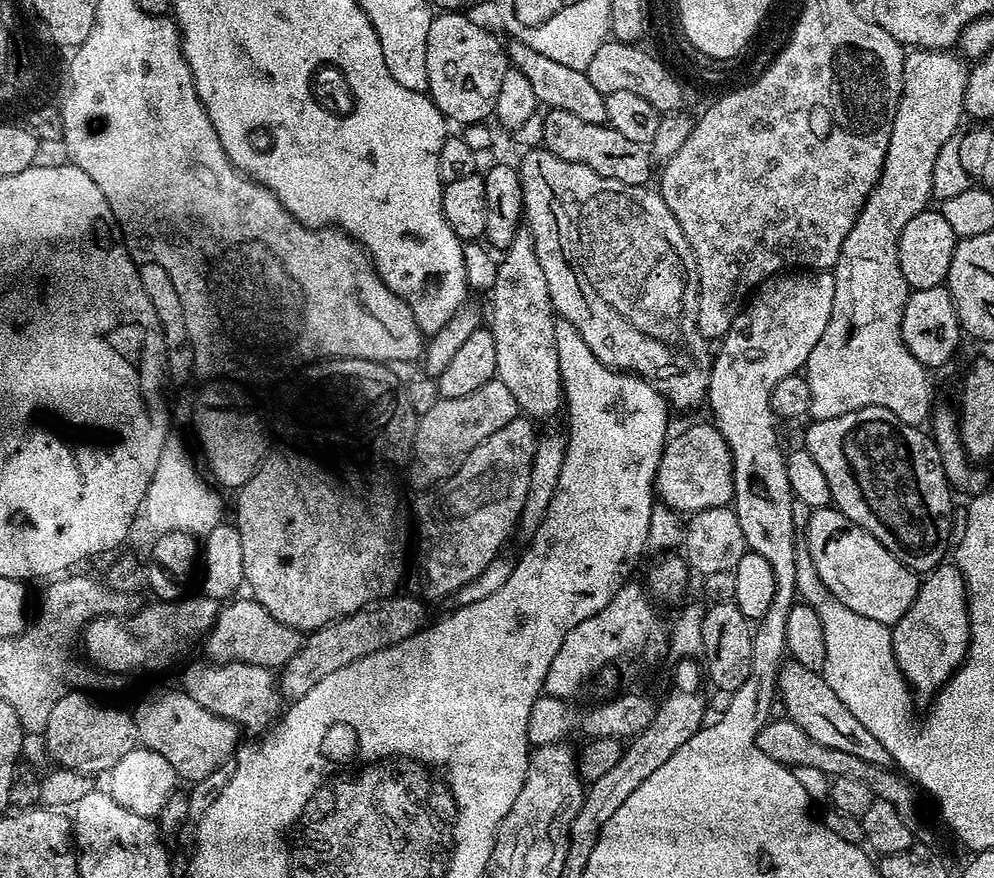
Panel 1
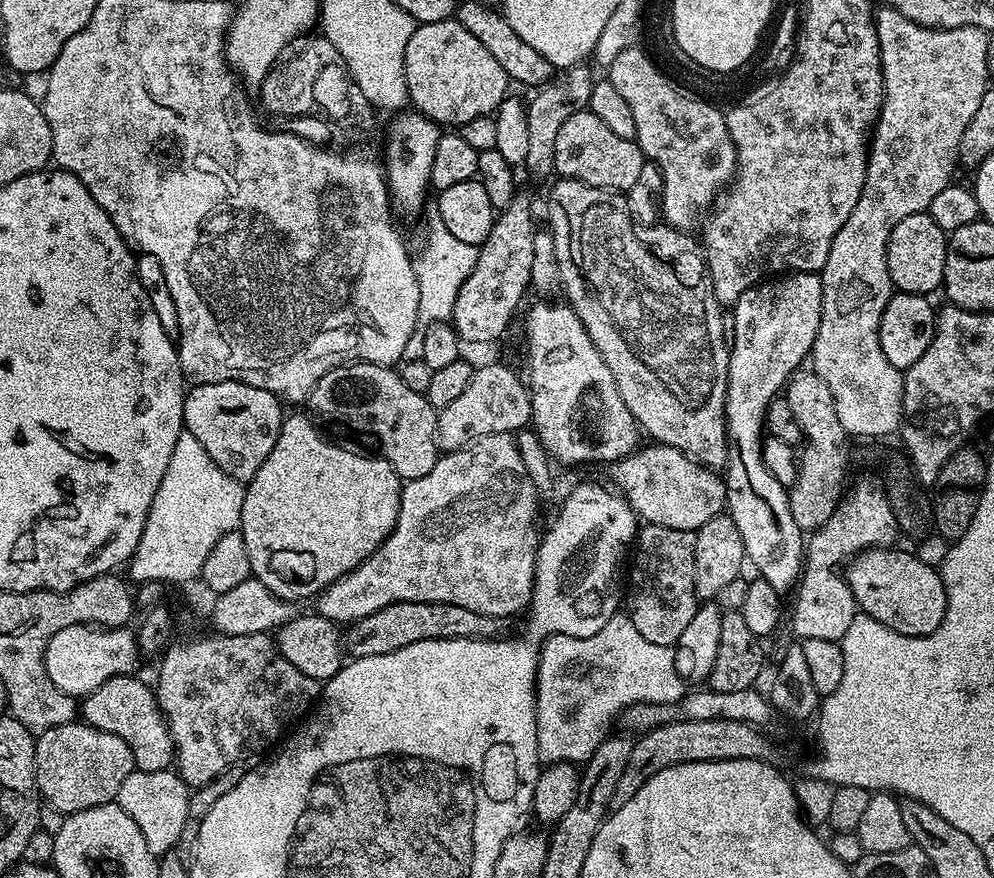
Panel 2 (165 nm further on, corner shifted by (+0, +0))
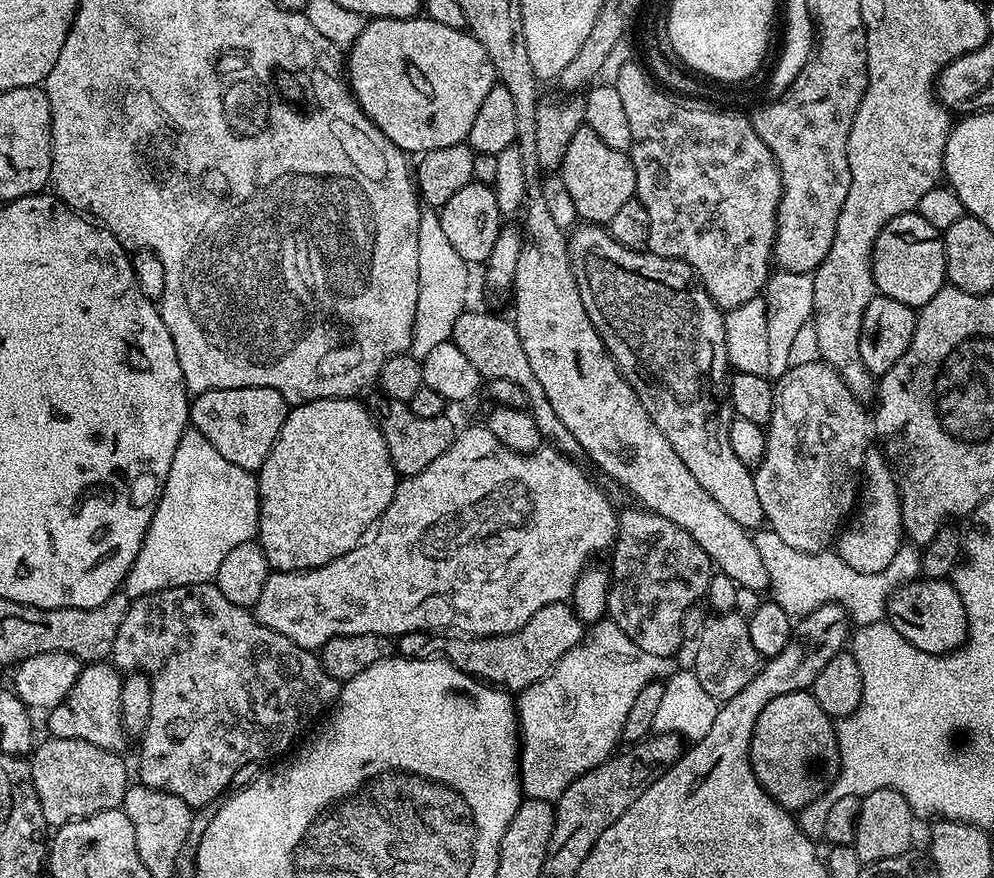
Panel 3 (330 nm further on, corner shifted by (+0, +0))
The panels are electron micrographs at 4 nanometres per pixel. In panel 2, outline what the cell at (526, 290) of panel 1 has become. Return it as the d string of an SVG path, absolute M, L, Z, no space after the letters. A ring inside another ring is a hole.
M587 63L575 64L555 73L547 84L535 89L536 96L526 104L526 126L528 128L528 152L523 167L532 176L552 176L554 172L554 141L570 114L587 109L590 102L590 90L594 83L594 75Z

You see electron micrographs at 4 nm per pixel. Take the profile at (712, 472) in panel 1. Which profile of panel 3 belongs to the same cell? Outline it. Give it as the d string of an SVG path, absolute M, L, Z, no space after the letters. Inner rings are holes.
M465 310L458 322L454 322L451 341L458 346L458 350L462 350L462 354L466 354L470 366L474 366L474 370L478 370L478 374L485 381L505 380L522 386L527 411L532 413L541 441L547 442L566 456L576 458L581 455L574 434L570 434L570 430L562 426L562 418L554 414L554 406L550 406L550 398L546 398L542 382L538 382L538 377L530 367L530 358L526 358L526 350L522 350L522 338L518 338L518 330L511 319L503 320L492 312Z

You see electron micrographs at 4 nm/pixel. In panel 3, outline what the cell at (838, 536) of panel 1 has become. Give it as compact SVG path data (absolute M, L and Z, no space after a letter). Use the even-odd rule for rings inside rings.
M917 578L901 585L888 600L886 620L898 630L901 640L935 656L947 656L963 648L968 638L966 606L962 606L958 590L948 580Z

